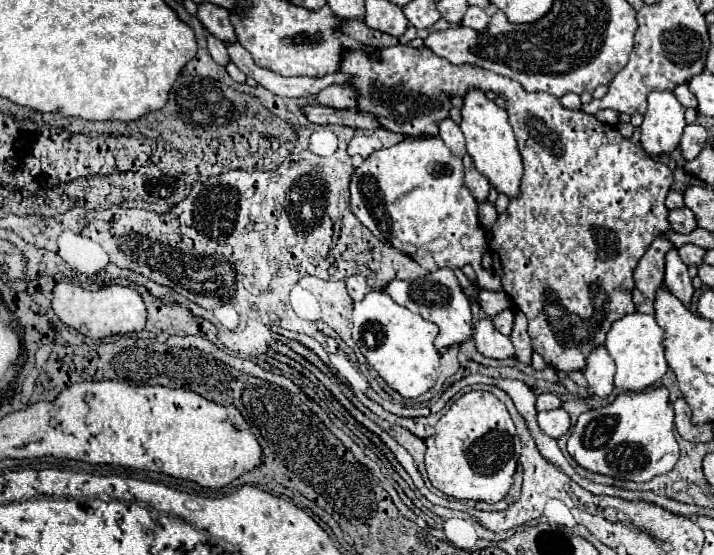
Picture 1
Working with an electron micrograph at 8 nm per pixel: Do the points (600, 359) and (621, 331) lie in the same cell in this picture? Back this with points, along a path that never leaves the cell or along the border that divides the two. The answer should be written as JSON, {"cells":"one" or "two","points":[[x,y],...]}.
{"cells":"two","points":[[604,345],[606,347],[606,350],[608,351],[608,354],[610,354],[612,360],[614,360],[616,365],[616,390]]}

